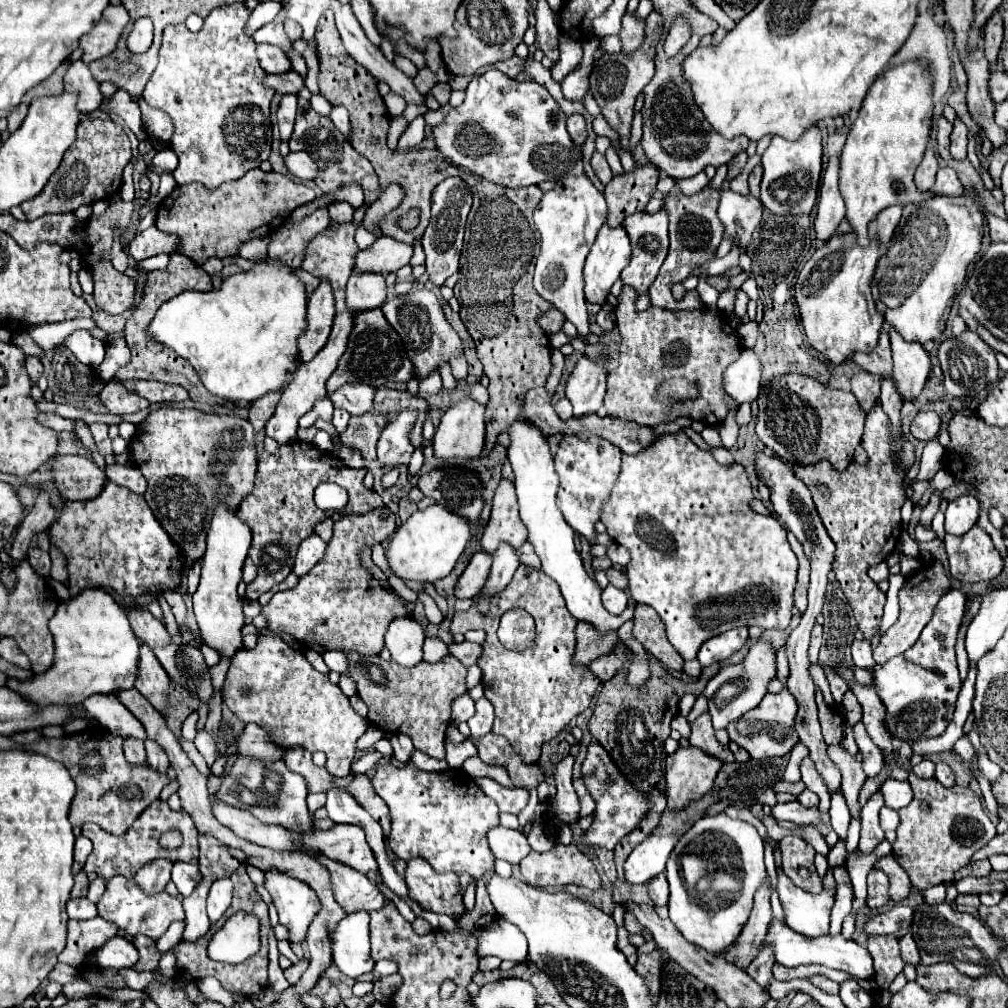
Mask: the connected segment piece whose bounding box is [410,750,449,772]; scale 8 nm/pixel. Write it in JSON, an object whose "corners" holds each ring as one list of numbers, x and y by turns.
{"corners":[[414,750,410,760,417,768,428,772,443,772,449,768,446,760,432,758,419,750]]}

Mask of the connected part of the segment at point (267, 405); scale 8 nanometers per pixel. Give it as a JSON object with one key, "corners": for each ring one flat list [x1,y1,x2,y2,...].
{"corners":[[269,392,253,402,253,406,249,410,249,422,253,424,255,434,259,434,265,428,267,420,273,416,273,410,277,408,279,398,281,398,281,392]]}

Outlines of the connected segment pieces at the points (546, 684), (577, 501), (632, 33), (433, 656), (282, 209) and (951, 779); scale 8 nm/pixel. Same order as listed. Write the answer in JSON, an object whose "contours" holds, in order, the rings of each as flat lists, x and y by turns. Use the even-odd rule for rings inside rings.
{"contours":[[[529,566,517,568,511,584,491,600,489,614,477,612,473,604,467,612,455,612,451,620,451,632,487,632,487,640,483,644,485,652,477,666,481,668,481,686,485,696,495,708,495,724,491,732,505,736,525,764,535,764,539,760,543,744,553,740,567,728,571,718,581,714,591,704,591,698,599,686,597,678,593,678,587,668,571,664,575,652,575,626,577,618,573,618,565,608,557,582,541,570,533,570],[515,606,533,616,537,624,537,638,527,650,509,654,509,650,499,644,497,626,499,618]],[[563,436,555,454,555,468,559,476,557,508,575,532,591,540,595,536,595,522,599,520,601,506,607,502,609,492,617,480,617,472,621,468,621,450,599,436,593,436,589,440]],[[623,16,623,28,619,32,619,38,621,38,621,46,625,52,633,52,637,50,637,46,641,46,643,26,645,22,635,20,635,16]],[[425,638,425,646,423,646,423,660,425,662,439,662,445,656,449,656,449,648,443,640,439,638]],[[259,168,249,170,243,178,225,182,217,190,209,190,199,182,177,186,175,194,159,202,155,226,163,232,181,236,179,252,203,264,207,258,235,256,237,246,245,240,273,234,299,206,315,200,315,192,305,184,295,184,283,174,261,172]],[[939,762,937,768,935,768,935,778,945,786,945,788,951,788,955,784,955,776,951,772,951,768,945,764,945,762]]]}

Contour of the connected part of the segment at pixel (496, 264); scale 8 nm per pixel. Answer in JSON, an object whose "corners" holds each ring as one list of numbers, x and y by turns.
{"corners":[[457,168,457,176,463,176,471,184,473,192,473,206,471,214,467,218,465,228,465,244,461,250,461,266,459,266,459,282,455,284,455,298,461,302,461,320,467,326,469,334,475,340,477,356,485,366,485,374,489,378,489,394,491,402,485,410,485,446,481,458,487,458,491,450,497,444,497,436,507,432,509,422,513,422,521,412,521,398,537,386,545,386,551,360,549,360,549,340,547,334,537,326,535,318,541,316,545,310,551,308,549,302,545,302,533,288,533,268,539,254,539,238,537,230,533,226,533,210,539,204,543,192,539,186,527,186,527,188,505,188,497,186,493,182,487,182,483,178,477,178,475,174,461,172]]}

